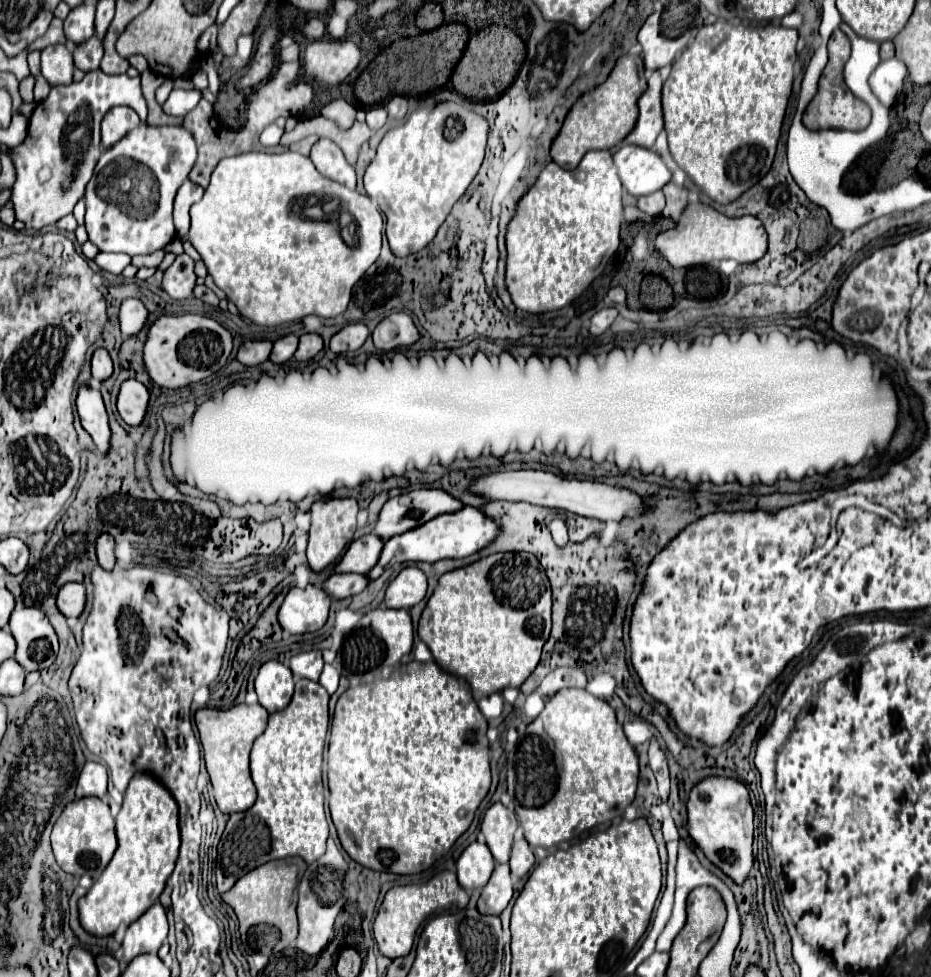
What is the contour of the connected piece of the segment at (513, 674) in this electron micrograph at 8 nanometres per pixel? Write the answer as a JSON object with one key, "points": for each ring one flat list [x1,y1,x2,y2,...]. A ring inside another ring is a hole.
{"points":[[498,552,476,560,470,566,446,572,434,594,430,596,420,624,418,636,430,648,434,660,450,674,462,676,470,682,474,700,486,698,508,686,520,688,524,680,534,672,540,660,540,652,550,634,550,608,552,590,544,568,534,554,522,552]]}

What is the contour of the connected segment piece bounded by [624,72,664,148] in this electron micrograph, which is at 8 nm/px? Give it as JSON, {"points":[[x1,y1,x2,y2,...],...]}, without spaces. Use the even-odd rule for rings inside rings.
{"points":[[654,72,652,78,648,80,646,92,638,100,638,106,640,106,638,122,636,122,634,130,626,136,624,142,636,144,636,146,642,146,642,148,652,148,654,146,658,134,664,128,664,122,662,122,662,102,660,102,662,84,664,84,662,76,658,72]]}

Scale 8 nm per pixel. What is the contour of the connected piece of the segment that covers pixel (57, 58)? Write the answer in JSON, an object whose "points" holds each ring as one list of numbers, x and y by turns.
{"points":[[64,44,48,46,42,50,40,58,40,74,52,84,70,84,72,82,72,72,74,72,74,62,72,62,72,52]]}

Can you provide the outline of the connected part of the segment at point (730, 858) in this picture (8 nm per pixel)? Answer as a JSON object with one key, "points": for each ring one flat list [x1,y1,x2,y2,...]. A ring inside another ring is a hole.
{"points":[[706,776,690,790,686,810,688,810,688,832,692,840,698,844,698,848,736,884,742,884,748,878,748,872,752,870,754,864,752,858,754,810,750,804,746,784,728,776]]}

